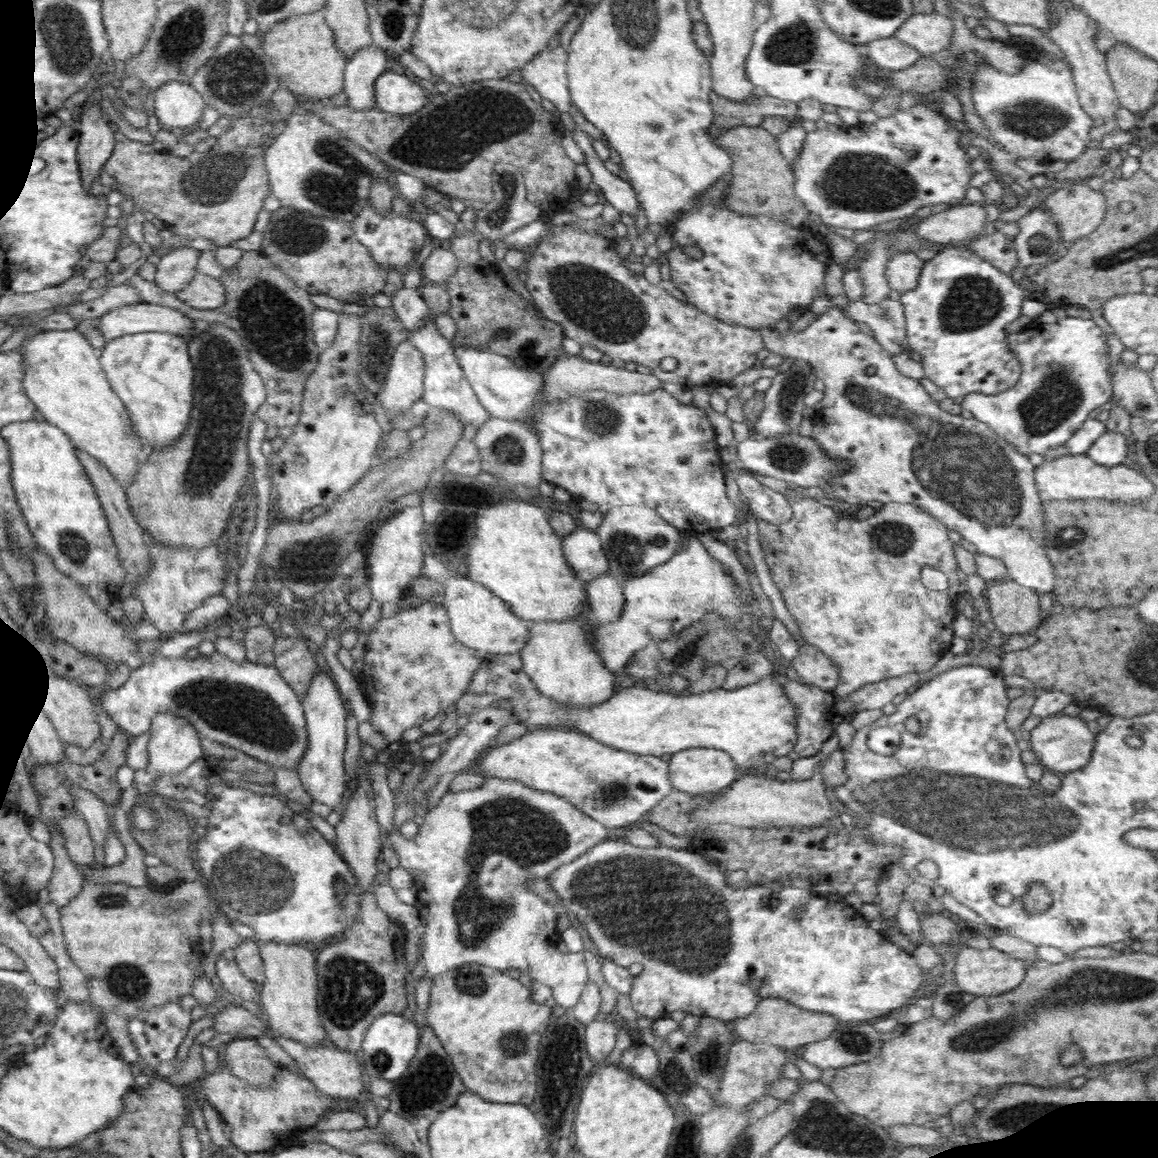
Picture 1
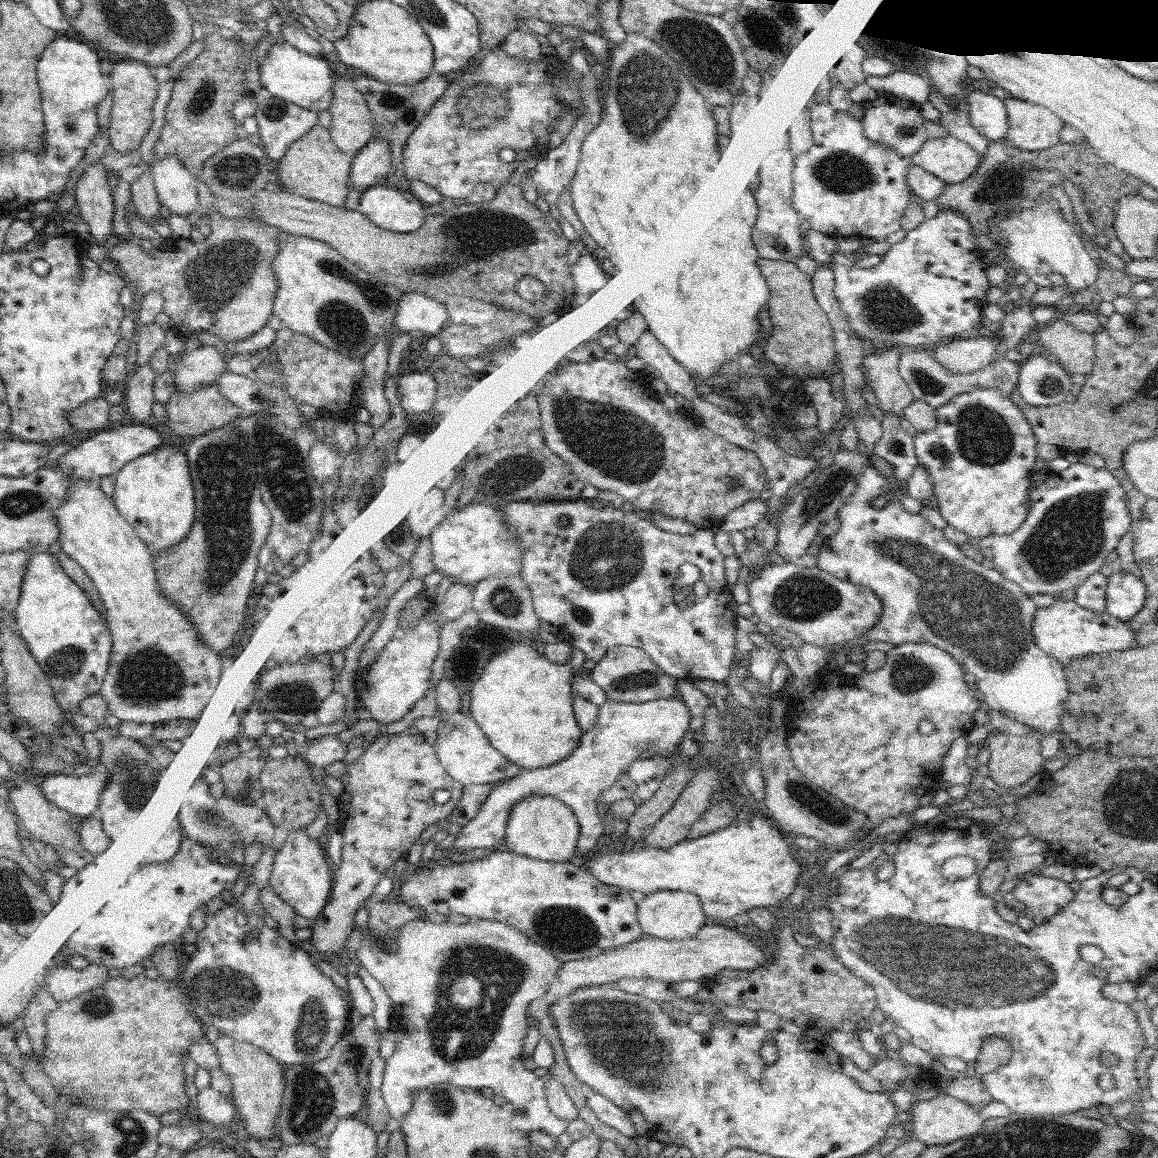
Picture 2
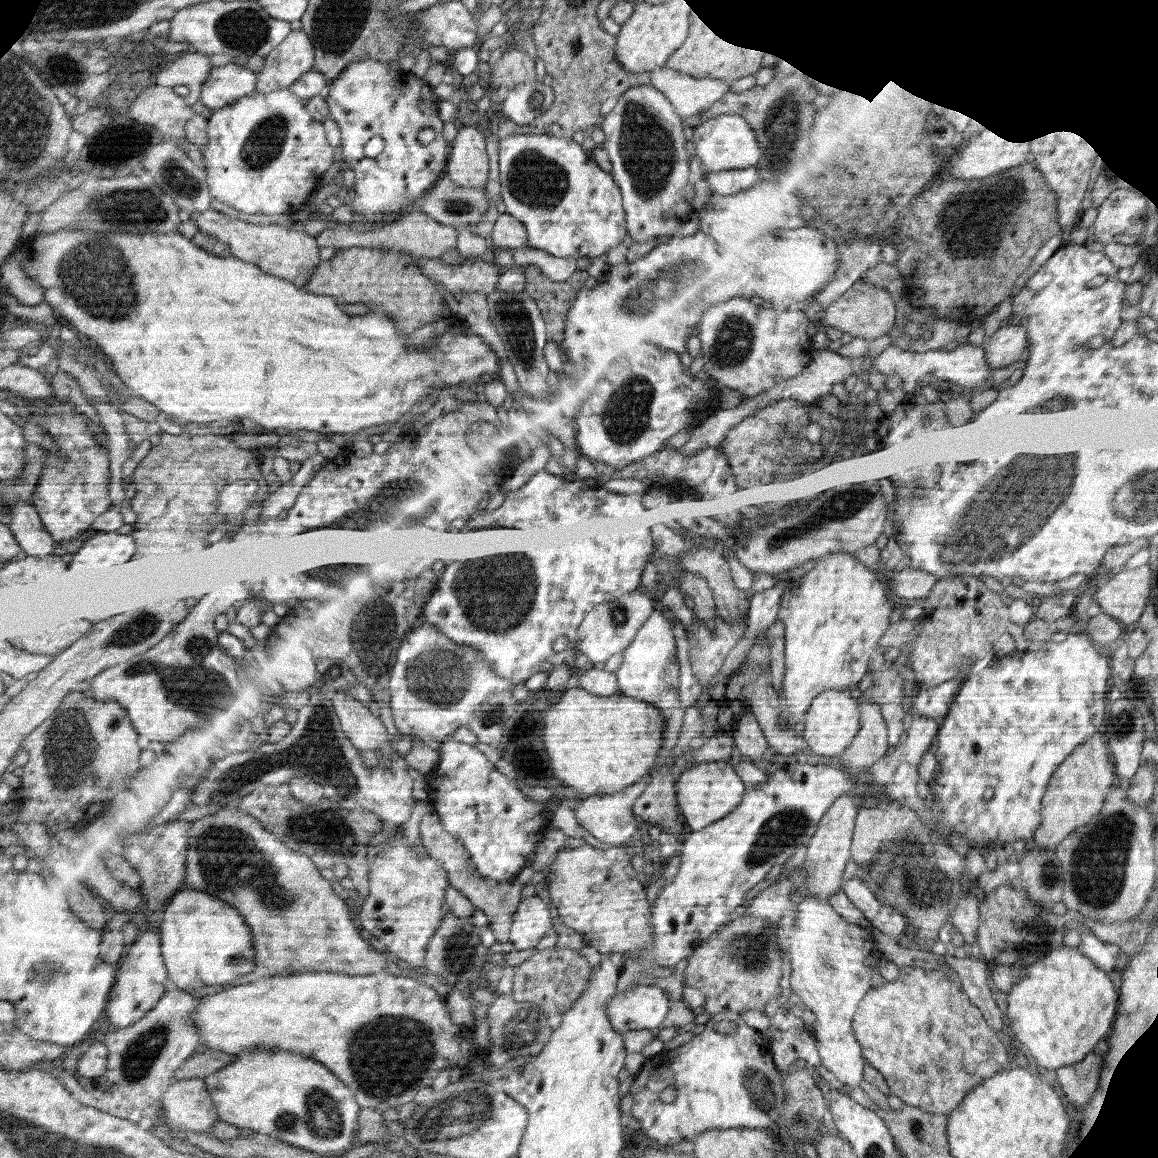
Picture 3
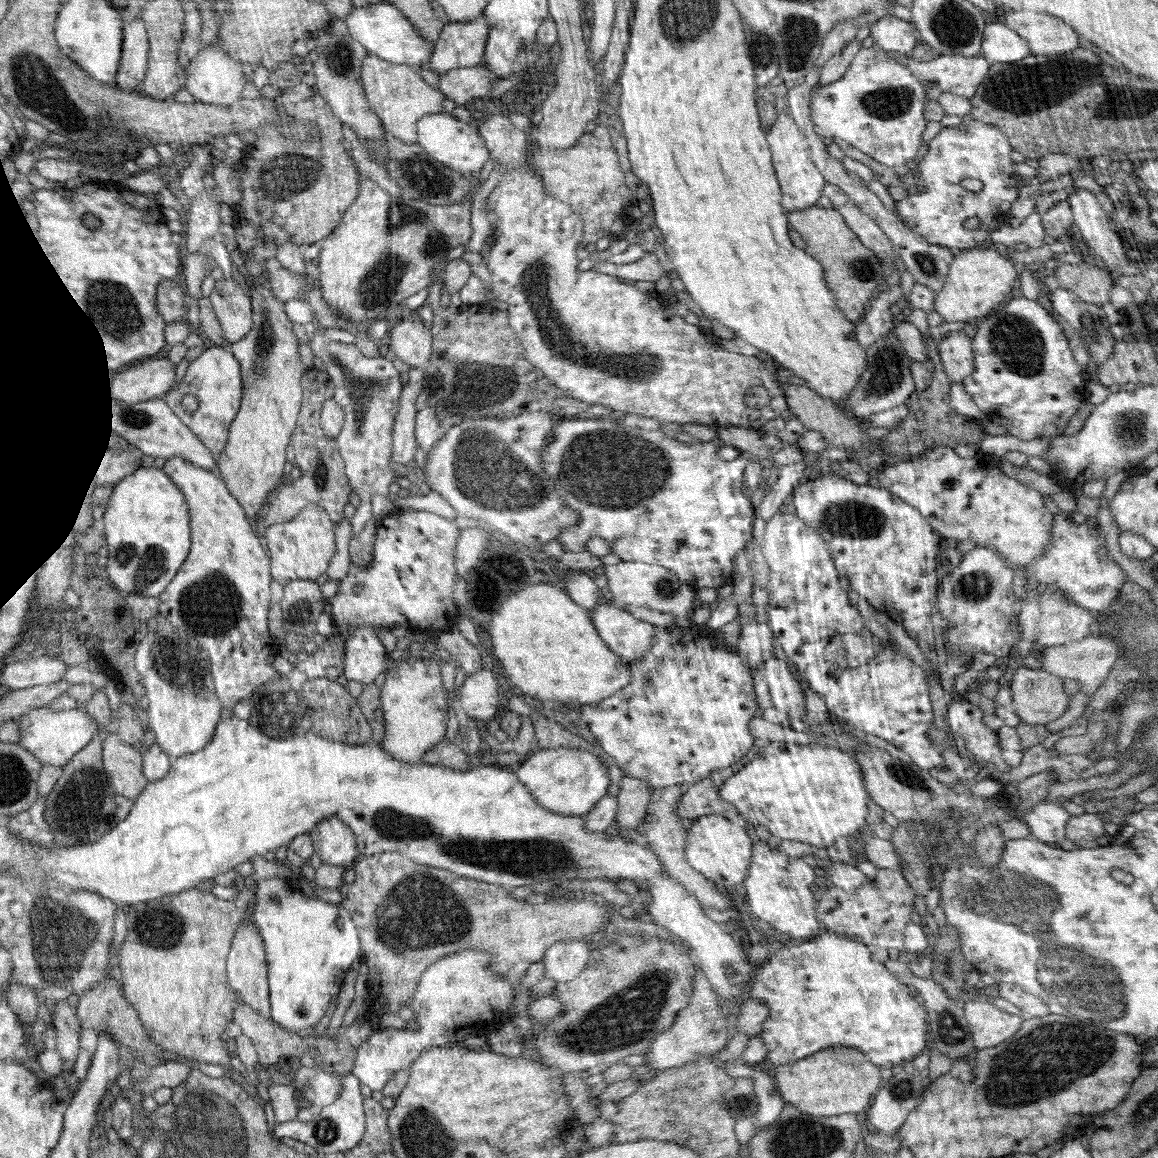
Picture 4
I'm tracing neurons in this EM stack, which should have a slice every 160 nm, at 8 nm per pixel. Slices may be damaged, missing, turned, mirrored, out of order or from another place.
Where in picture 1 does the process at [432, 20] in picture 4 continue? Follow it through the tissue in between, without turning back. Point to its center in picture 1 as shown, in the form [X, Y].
[348, 14]

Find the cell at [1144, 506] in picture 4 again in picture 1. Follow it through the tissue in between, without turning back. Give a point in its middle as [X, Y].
[1111, 449]

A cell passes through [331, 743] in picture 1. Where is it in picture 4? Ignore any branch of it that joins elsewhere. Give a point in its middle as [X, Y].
[333, 842]

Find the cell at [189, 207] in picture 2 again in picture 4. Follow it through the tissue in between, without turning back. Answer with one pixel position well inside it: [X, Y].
[214, 78]

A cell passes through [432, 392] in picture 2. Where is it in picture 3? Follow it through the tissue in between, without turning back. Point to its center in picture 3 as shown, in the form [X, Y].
[294, 667]

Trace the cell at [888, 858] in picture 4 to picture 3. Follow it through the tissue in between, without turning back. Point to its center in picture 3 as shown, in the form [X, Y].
[909, 582]

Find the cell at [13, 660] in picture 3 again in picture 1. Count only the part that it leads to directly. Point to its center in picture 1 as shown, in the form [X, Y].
[272, 7]

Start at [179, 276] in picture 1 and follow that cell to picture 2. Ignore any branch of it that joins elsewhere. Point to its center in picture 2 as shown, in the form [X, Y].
[200, 368]

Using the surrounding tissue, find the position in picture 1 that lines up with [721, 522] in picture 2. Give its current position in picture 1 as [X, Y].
[710, 384]

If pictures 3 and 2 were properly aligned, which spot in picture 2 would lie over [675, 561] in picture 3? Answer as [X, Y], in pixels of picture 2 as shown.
[719, 703]

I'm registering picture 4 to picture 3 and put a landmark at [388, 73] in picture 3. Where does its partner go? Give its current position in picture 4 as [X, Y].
[996, 163]

